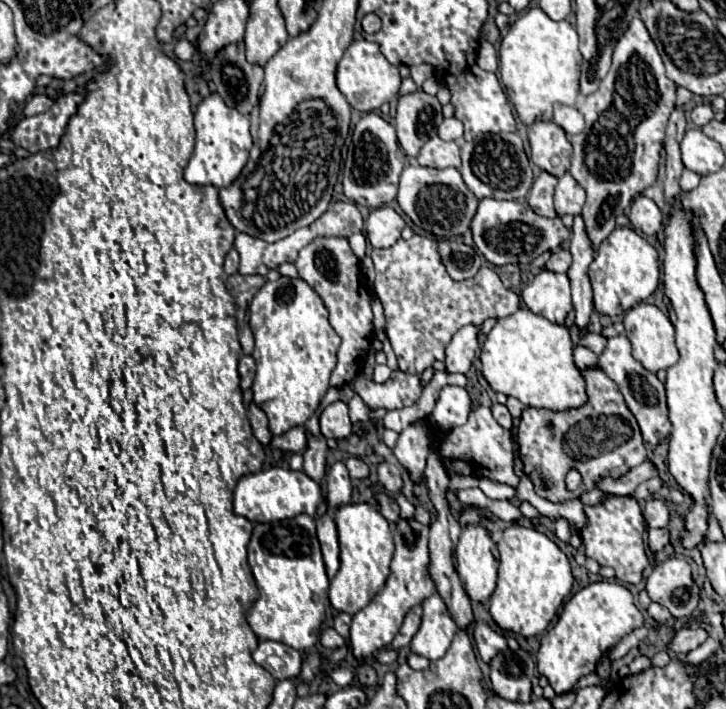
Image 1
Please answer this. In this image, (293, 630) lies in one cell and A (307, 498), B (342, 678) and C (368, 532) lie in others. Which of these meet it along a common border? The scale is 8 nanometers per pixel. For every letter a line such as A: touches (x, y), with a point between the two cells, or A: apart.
A: touches (285, 518)
B: apart
C: touches (327, 591)

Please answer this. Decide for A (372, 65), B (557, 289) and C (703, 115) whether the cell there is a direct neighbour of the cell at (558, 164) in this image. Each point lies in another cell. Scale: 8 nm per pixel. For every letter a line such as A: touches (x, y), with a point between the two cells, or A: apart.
A: apart
B: apart
C: apart

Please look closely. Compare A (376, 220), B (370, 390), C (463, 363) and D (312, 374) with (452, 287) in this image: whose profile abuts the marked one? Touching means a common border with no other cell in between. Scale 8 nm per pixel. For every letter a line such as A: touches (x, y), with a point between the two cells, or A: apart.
A: touches (385, 248)
B: touches (407, 372)
C: touches (454, 334)
D: apart

